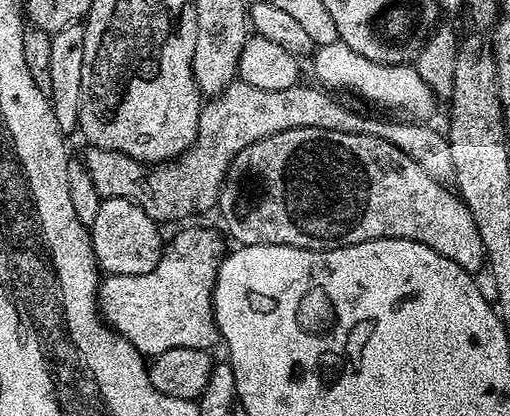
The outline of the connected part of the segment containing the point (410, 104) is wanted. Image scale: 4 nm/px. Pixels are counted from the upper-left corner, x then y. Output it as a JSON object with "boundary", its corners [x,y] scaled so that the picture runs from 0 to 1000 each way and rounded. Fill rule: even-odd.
{"boundary":[[[667,99],[649,108],[622,113],[612,125],[614,171],[622,178],[620,197],[645,214],[678,209],[731,248],[757,248],[763,257],[788,257],[802,281],[833,281],[849,267],[851,240],[839,207],[827,195],[816,159],[776,151],[759,156],[743,147],[720,147],[720,137],[704,137],[696,118],[688,118]],[[639,200],[639,202],[637,202]],[[843,238],[843,240],[841,240]]]}

